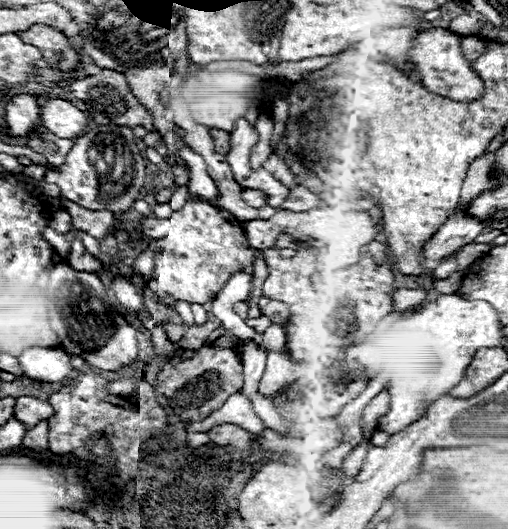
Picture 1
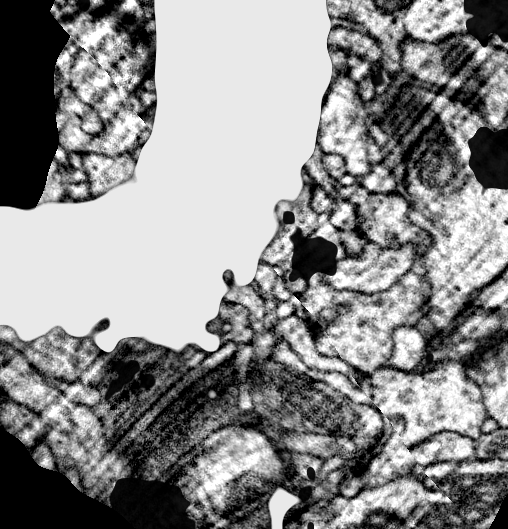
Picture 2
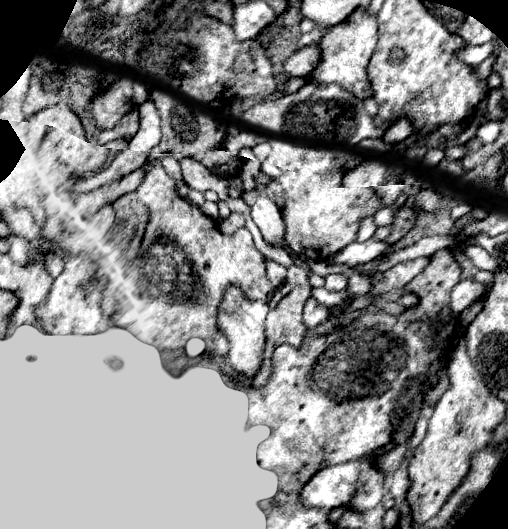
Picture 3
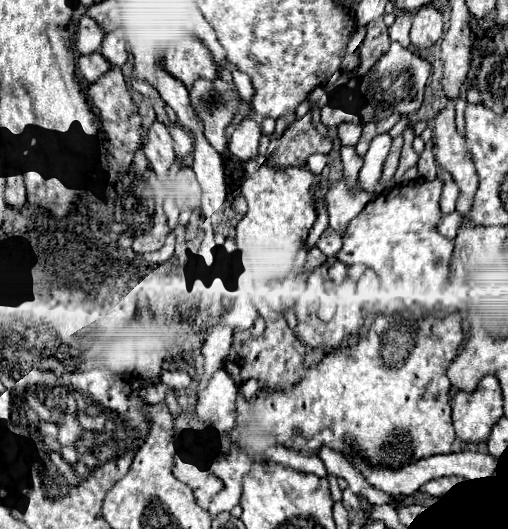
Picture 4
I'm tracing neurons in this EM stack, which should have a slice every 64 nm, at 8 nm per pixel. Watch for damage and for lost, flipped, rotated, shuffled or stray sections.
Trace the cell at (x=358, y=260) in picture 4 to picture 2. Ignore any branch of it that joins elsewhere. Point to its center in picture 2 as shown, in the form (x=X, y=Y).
(x=343, y=129)

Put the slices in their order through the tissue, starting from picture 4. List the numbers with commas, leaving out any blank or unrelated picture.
4, 2, 1, 3

